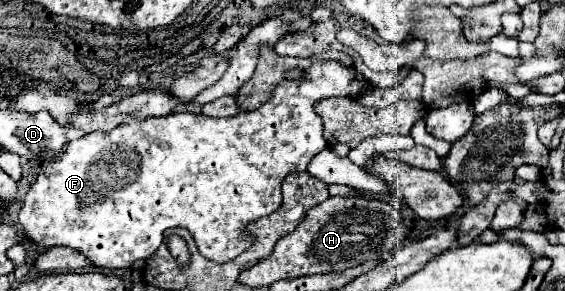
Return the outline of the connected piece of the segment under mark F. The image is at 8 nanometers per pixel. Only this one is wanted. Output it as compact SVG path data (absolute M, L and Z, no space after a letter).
M327 60L327 62L315 62L307 74L305 74L305 80L301 82L295 82L295 80L283 80L277 84L277 88L273 90L271 98L267 102L263 102L257 110L253 112L239 112L237 116L231 116L231 118L207 118L207 116L201 116L201 114L167 114L167 116L161 116L161 118L147 118L147 120L127 120L125 124L117 126L115 130L111 132L91 132L91 134L85 134L77 140L71 140L67 144L67 150L65 154L57 160L57 162L51 162L47 164L37 180L31 184L27 196L25 196L25 202L23 202L23 208L19 210L19 222L25 230L25 236L39 244L39 246L45 246L45 248L53 248L53 246L69 246L77 252L83 252L83 256L87 256L87 260L91 260L93 266L97 268L131 268L131 264L135 260L145 260L149 258L163 242L163 234L165 230L169 228L175 228L175 226L185 226L193 236L195 236L195 242L197 242L197 248L199 252L213 260L213 262L229 262L233 260L235 256L239 256L243 250L247 250L251 246L251 236L247 236L243 232L245 224L261 218L261 216L267 216L271 212L275 212L281 204L281 182L283 178L289 174L289 172L297 172L297 170L307 170L307 164L311 162L311 158L315 154L319 154L323 148L327 148L327 142L323 138L323 128L321 128L321 120L319 116L313 112L313 106L315 102L323 100L323 98L331 98L331 96L363 96L371 92L367 80L355 70L355 68L345 68L343 64L339 62L333 62L333 60Z

